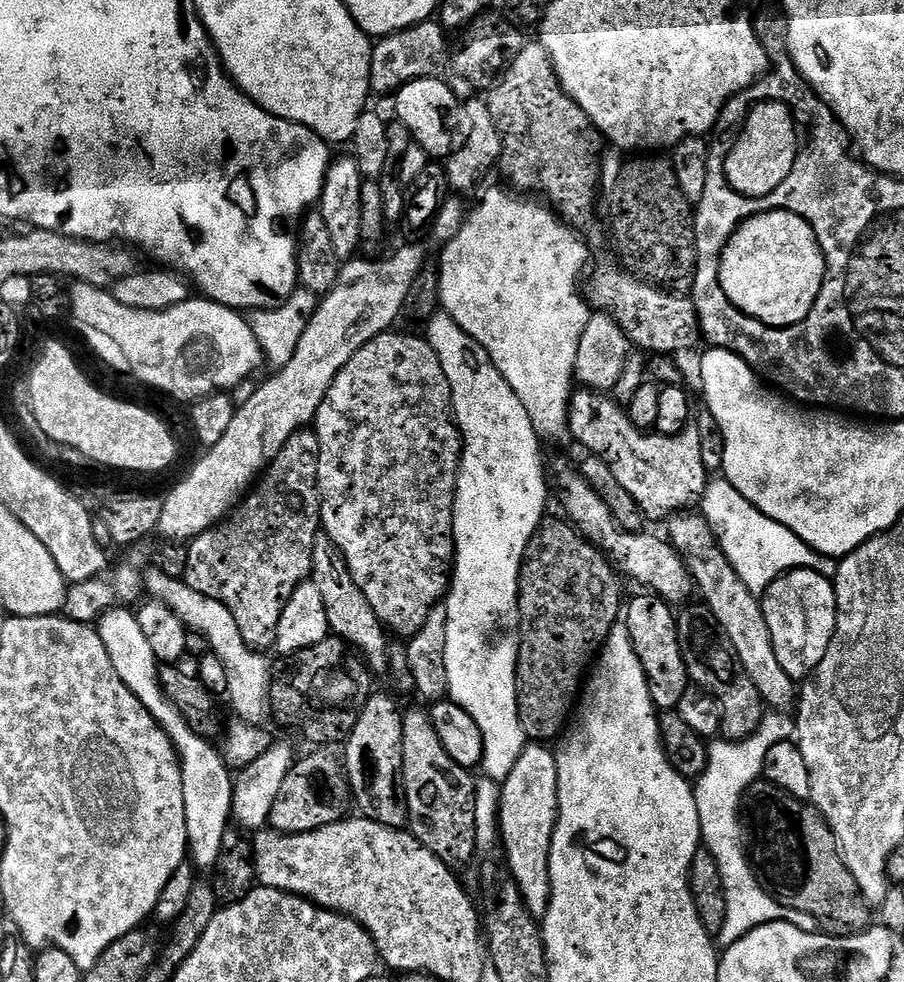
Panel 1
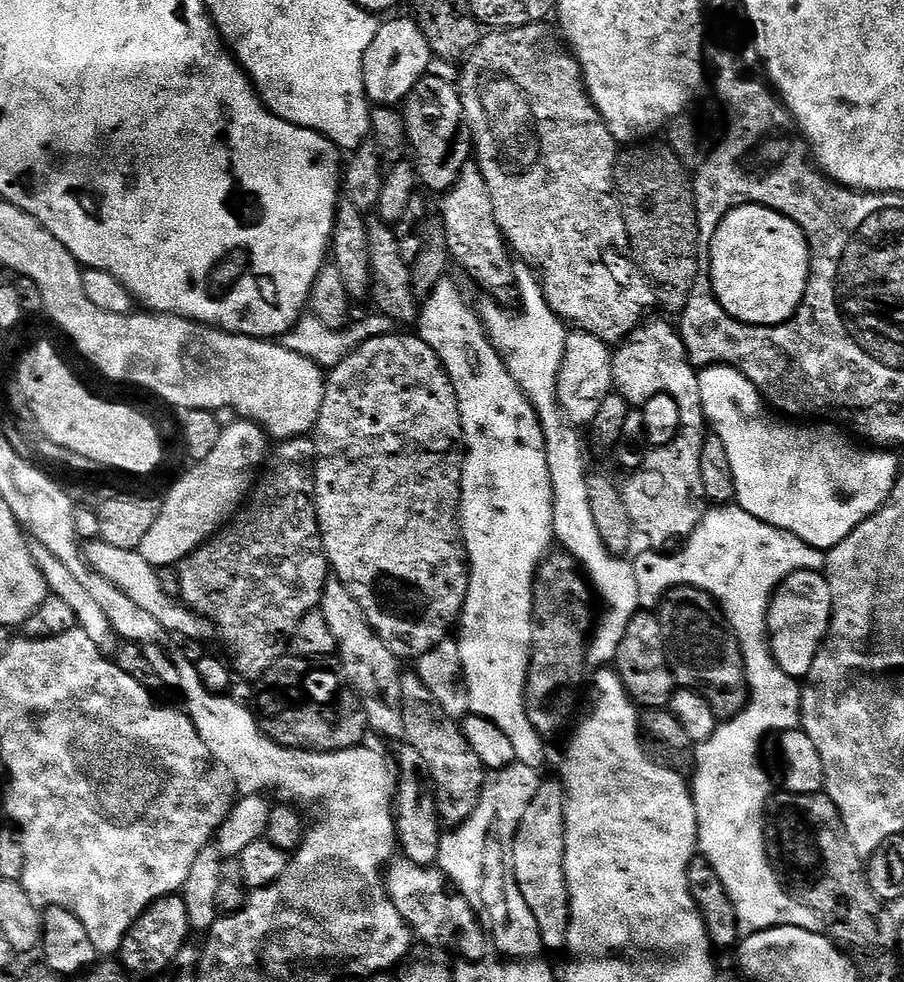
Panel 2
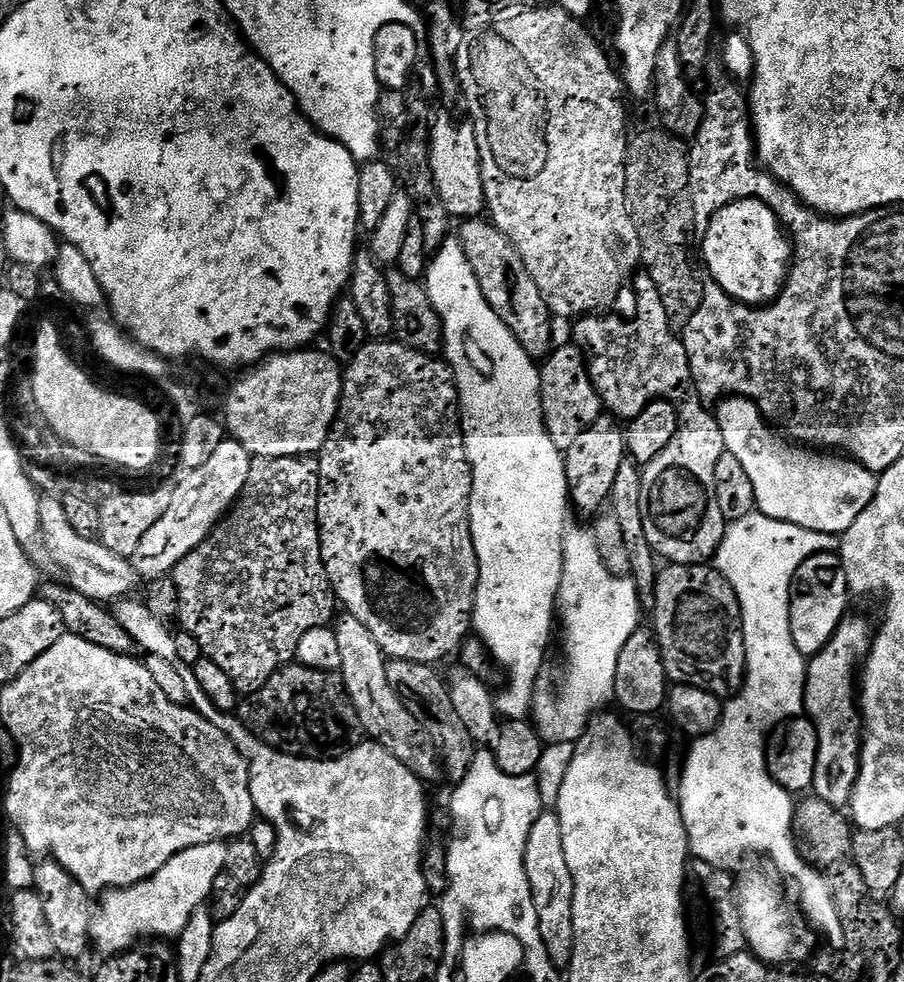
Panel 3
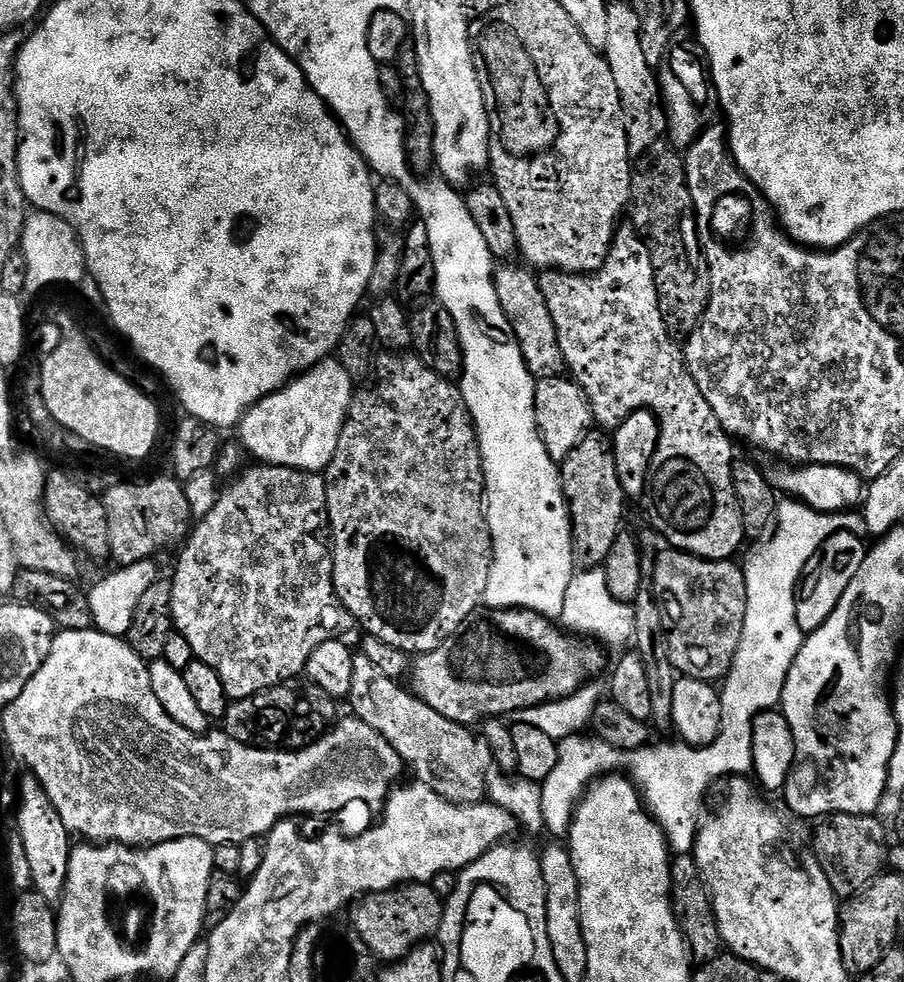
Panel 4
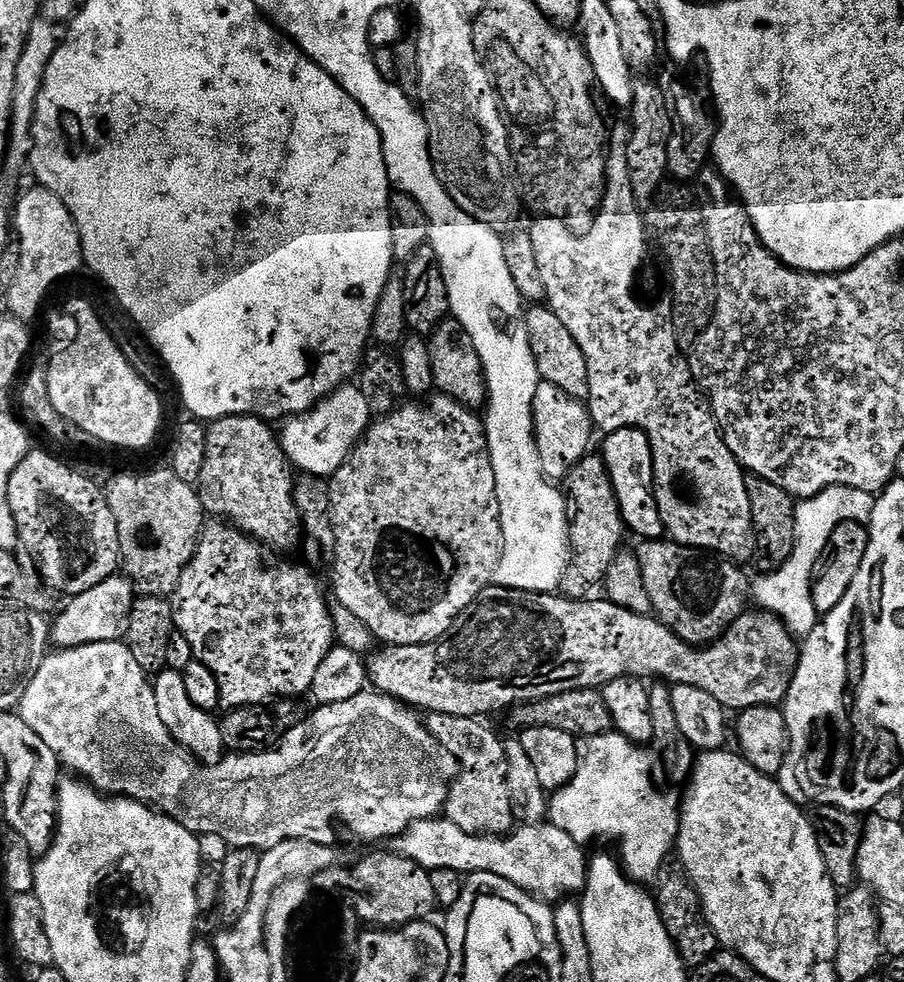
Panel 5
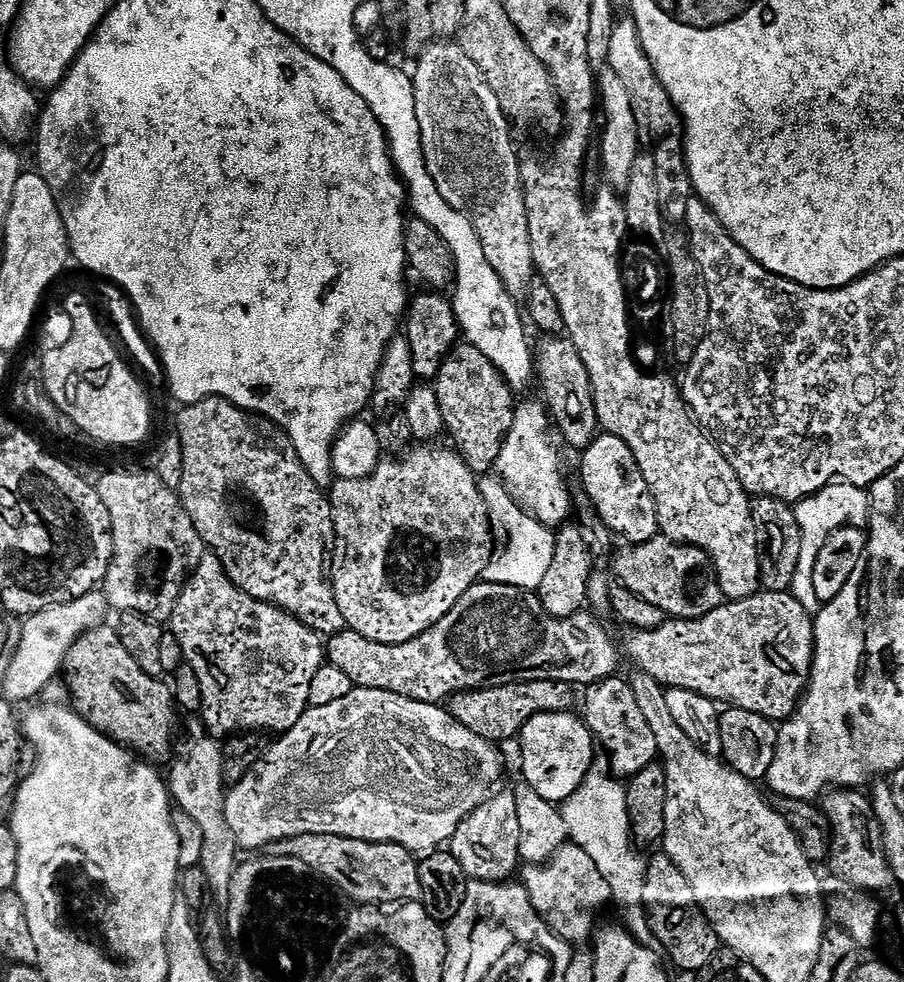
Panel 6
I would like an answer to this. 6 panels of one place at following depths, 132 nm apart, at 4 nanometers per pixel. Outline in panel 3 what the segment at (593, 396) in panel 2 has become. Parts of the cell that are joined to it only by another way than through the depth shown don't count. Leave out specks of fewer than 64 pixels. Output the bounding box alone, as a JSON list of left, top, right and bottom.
[540,343,602,450]

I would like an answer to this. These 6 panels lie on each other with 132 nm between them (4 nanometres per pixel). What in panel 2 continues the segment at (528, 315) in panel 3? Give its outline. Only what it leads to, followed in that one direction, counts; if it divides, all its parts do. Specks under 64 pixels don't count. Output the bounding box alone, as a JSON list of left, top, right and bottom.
[438,162,517,306]

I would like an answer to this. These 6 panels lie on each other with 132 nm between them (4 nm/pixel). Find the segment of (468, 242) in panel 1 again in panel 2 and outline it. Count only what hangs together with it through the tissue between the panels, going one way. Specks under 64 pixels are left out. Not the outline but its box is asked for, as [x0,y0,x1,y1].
[482,266,641,666]

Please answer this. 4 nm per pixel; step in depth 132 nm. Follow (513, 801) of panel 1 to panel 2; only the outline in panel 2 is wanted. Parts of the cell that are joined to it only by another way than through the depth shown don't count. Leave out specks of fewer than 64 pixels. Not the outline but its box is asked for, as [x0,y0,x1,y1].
[513,779,568,953]

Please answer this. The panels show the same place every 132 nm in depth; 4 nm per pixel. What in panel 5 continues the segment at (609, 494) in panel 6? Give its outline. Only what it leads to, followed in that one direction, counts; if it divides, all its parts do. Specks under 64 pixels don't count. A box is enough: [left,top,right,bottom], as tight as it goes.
[602,428,665,541]

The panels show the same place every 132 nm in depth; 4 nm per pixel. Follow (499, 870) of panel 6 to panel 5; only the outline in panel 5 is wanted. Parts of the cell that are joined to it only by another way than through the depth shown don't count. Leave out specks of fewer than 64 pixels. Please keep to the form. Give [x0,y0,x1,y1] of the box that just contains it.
[426,714,514,837]

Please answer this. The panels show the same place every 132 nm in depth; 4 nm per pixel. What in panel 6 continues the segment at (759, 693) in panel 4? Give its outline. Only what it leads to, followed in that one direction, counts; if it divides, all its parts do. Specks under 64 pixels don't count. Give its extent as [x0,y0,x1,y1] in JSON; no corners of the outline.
[562,482,870,945]

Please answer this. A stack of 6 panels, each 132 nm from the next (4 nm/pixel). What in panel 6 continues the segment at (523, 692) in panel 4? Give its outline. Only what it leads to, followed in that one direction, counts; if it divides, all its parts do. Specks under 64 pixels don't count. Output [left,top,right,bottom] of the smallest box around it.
[326,582,816,722]

